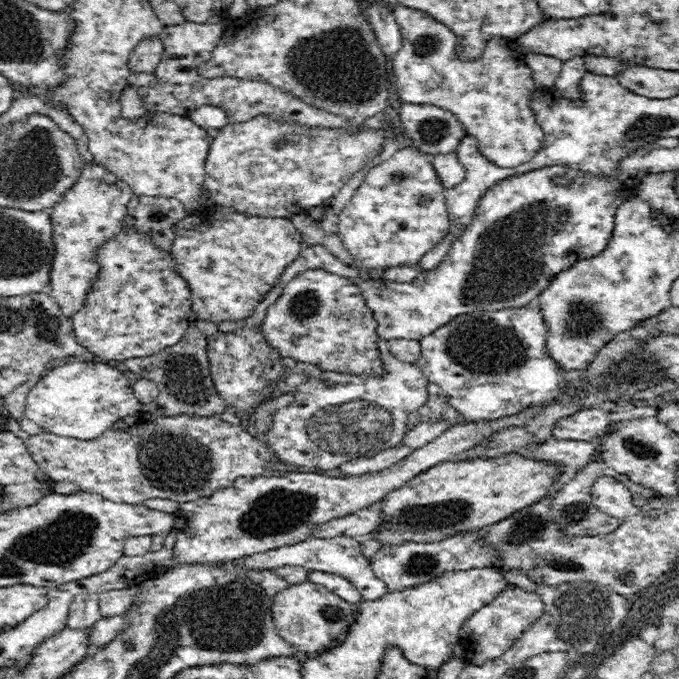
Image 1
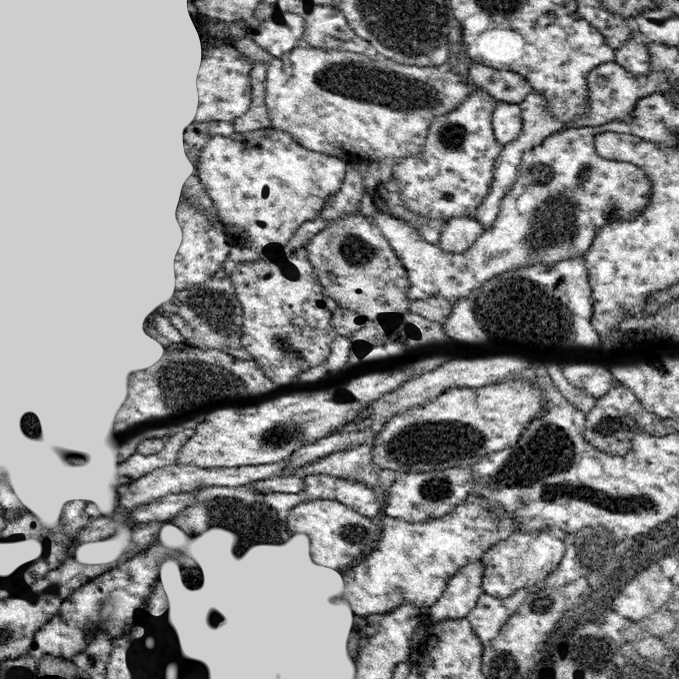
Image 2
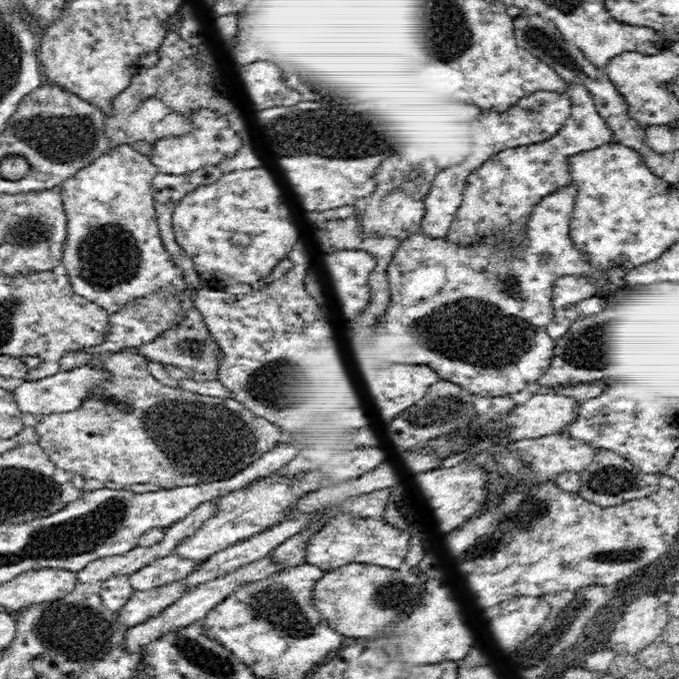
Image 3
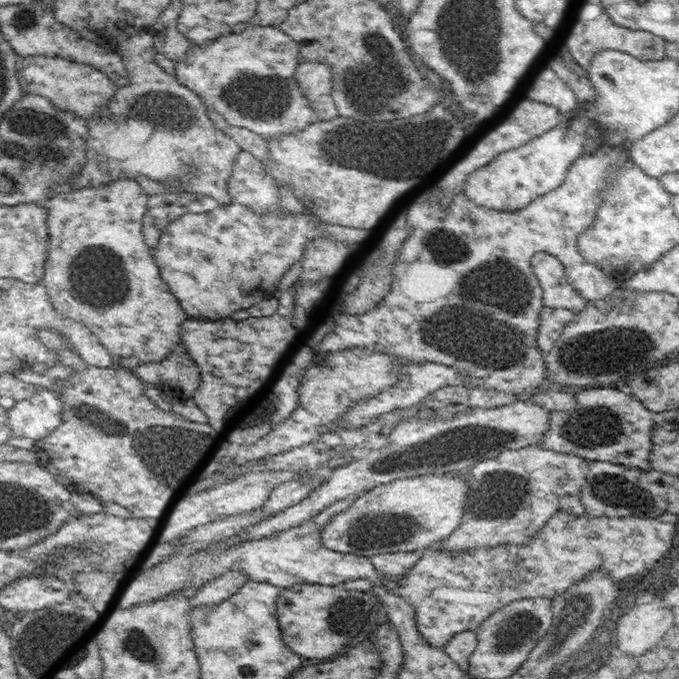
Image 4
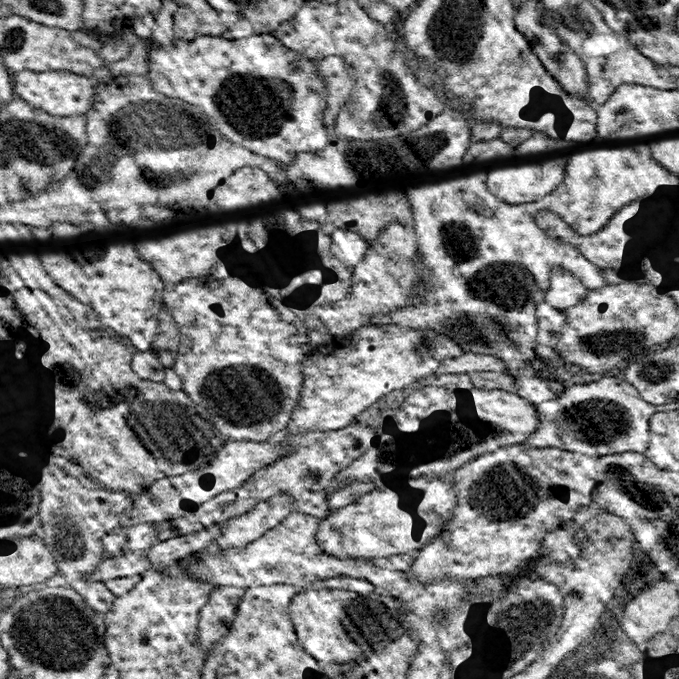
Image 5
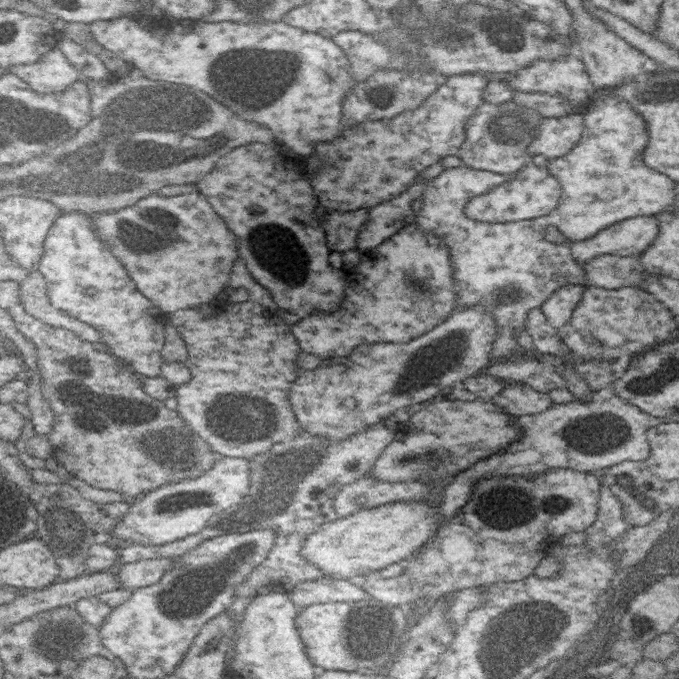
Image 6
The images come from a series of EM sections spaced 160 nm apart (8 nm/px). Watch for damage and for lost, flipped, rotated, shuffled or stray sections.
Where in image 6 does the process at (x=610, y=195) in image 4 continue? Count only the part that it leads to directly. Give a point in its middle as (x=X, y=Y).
(x=630, y=238)

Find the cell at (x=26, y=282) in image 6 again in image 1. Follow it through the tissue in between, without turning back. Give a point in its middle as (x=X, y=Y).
(x=20, y=335)

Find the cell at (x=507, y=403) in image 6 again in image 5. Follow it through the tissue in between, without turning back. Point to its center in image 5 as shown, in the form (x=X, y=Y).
(x=533, y=390)

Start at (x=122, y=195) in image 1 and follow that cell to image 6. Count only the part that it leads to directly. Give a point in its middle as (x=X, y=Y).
(x=83, y=278)

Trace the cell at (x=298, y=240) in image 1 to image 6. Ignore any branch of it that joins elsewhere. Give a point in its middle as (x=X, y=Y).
(x=180, y=253)

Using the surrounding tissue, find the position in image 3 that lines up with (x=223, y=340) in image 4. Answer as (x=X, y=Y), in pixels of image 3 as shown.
(x=231, y=308)

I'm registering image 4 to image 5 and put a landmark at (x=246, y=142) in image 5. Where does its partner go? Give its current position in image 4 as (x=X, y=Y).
(x=256, y=130)

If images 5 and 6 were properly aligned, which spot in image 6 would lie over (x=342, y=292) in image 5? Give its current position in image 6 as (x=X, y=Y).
(x=345, y=311)

